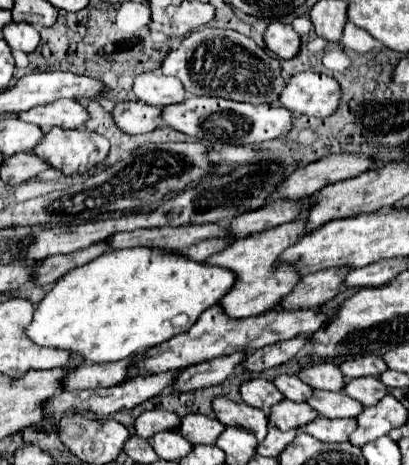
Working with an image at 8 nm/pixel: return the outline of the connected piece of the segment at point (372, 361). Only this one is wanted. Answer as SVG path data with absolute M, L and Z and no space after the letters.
M366 355L366 357L356 357L352 361L342 363L340 369L342 369L346 379L356 379L356 377L366 377L366 375L378 377L388 369L388 365L386 365L386 361L382 357Z

